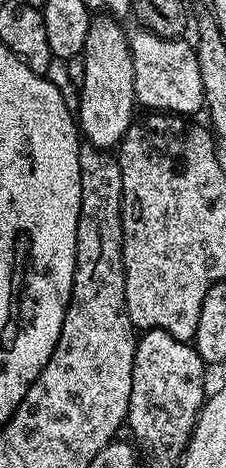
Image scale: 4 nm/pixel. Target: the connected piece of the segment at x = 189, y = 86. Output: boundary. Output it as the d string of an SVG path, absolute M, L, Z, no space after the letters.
M136 28L128 34L128 47L134 60L134 92L136 101L148 112L167 112L196 116L205 109L200 61L195 45L183 37L159 38L154 32Z

